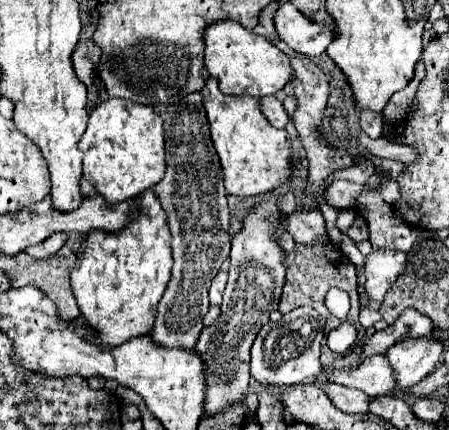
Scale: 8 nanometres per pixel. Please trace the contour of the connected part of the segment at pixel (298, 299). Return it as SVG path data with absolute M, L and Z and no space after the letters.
M314 242L312 246L304 246L304 244L296 244L294 252L286 254L284 258L284 268L286 268L286 282L284 282L284 288L282 288L282 296L280 296L280 312L282 314L288 314L294 306L304 306L304 304L310 304L310 306L324 306L324 298L326 298L326 292L330 288L340 288L340 290L346 290L350 294L350 302L352 302L352 308L348 312L348 318L346 322L354 322L356 330L358 330L358 344L360 344L360 338L364 336L364 328L360 326L358 322L358 286L356 286L356 266L340 252L340 248L332 246L332 244L320 244L320 242Z

